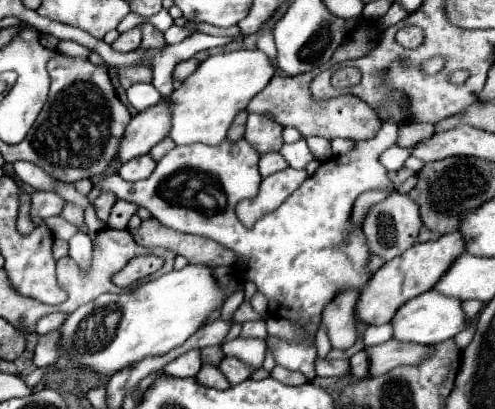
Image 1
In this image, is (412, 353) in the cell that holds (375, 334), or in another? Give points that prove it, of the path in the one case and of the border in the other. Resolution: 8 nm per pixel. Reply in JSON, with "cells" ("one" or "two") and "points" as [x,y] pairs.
{"cells":"two","points":[[365,348],[373,347],[374,345],[381,345],[382,343],[385,343],[386,341],[389,341],[393,338]]}

